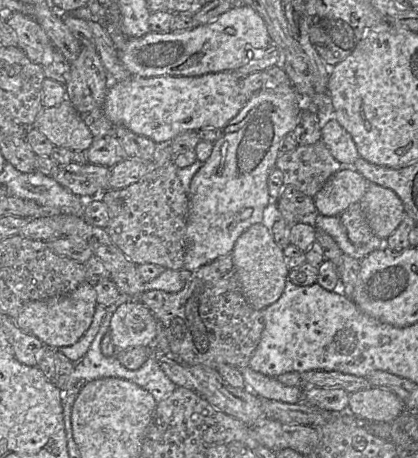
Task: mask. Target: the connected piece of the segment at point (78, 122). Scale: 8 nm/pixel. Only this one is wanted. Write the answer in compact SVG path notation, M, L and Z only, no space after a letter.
M67 98L59 105L43 108L31 127L45 135L55 147L72 151L87 150L94 139Z

